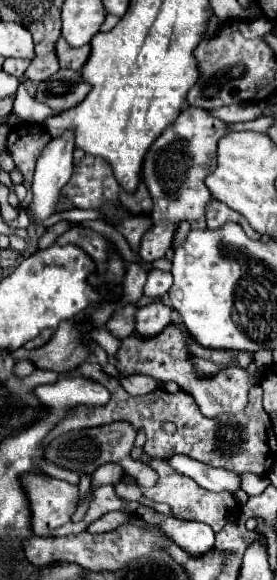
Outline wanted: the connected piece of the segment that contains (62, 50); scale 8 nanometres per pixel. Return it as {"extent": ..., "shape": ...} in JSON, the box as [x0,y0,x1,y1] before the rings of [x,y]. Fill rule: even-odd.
{"extent":[56,39,90,71],"shape":[[[58,39],[56,41],[56,55],[58,55],[58,61],[60,61],[60,67],[64,69],[72,69],[72,71],[80,71],[82,65],[86,63],[88,55],[90,55],[90,47],[84,45],[84,47],[70,47],[64,39]]]}

